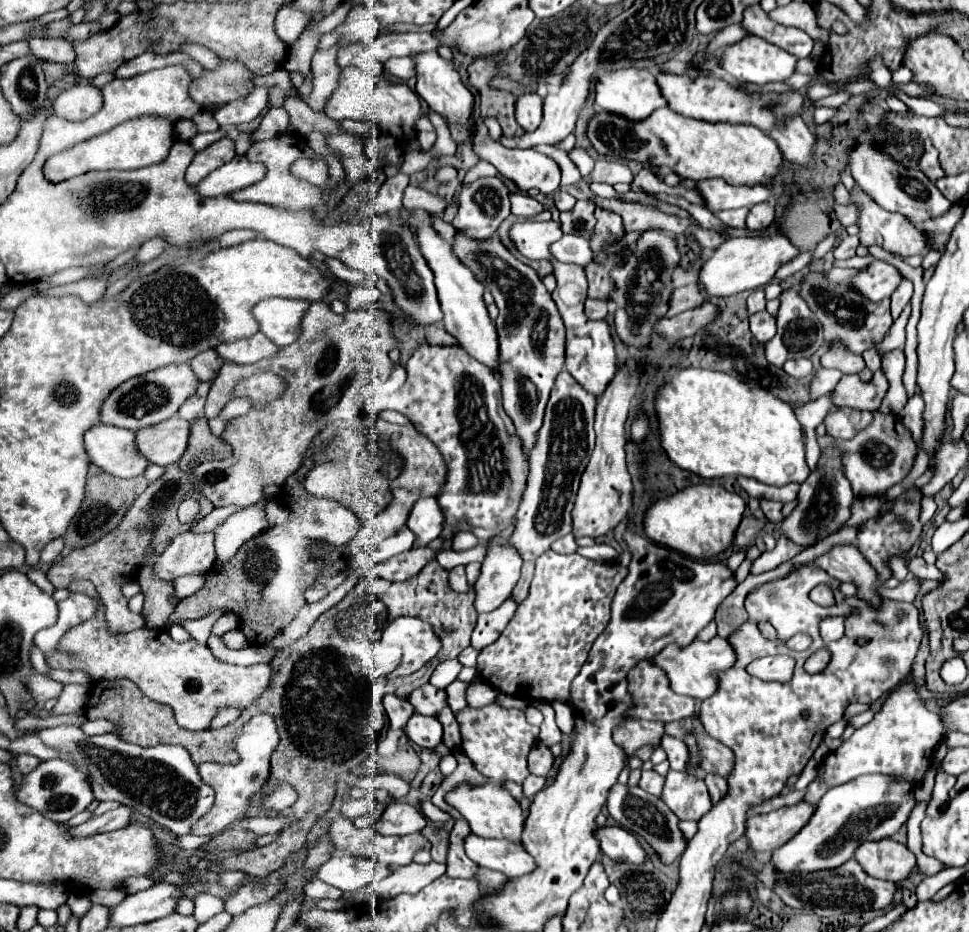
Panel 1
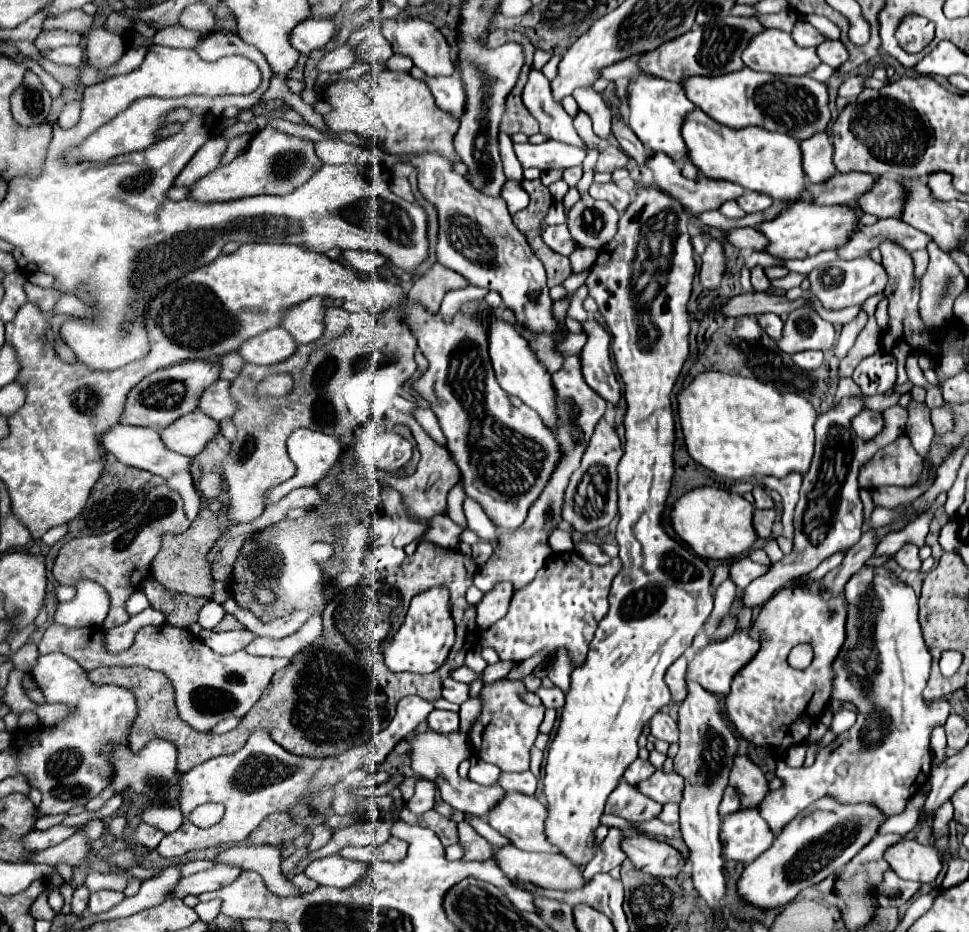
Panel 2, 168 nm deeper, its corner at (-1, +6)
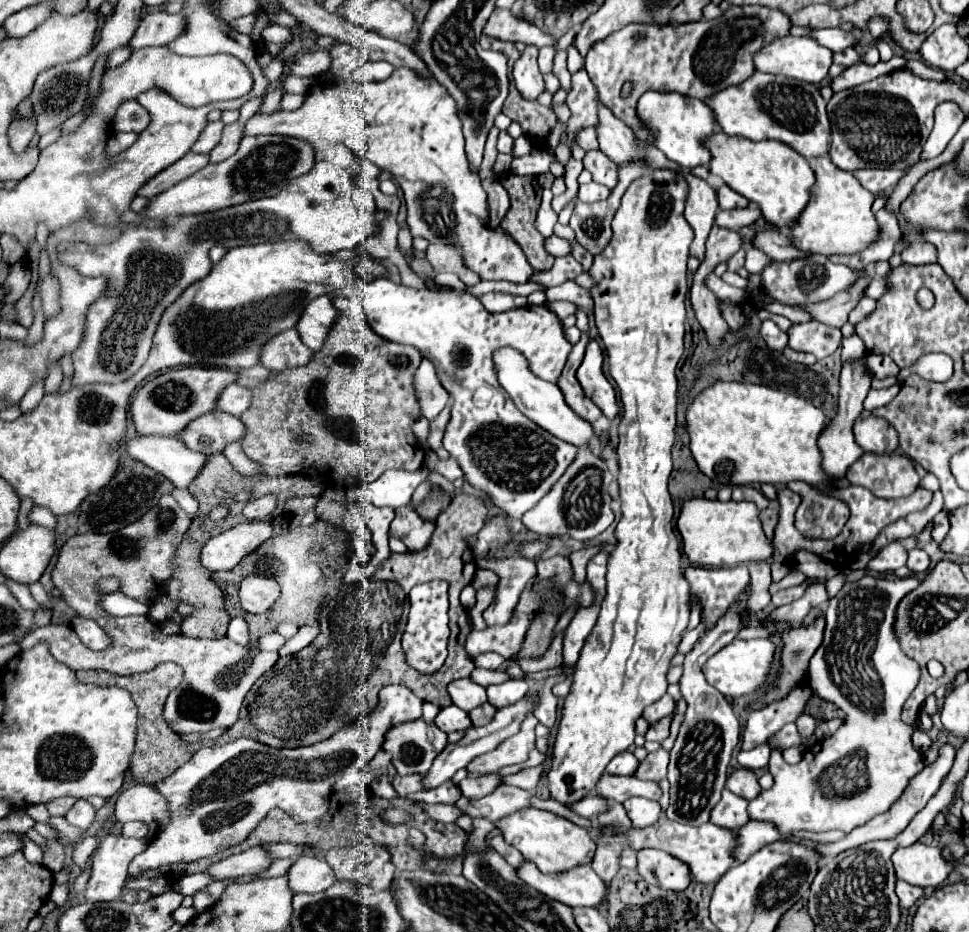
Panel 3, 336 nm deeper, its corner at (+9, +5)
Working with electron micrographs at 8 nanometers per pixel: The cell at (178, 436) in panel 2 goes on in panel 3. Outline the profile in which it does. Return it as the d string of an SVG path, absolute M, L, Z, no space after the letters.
M208 412L192 420L176 438L190 450L210 456L210 452L222 452L228 442L240 440L244 436L244 424L240 418L224 412Z

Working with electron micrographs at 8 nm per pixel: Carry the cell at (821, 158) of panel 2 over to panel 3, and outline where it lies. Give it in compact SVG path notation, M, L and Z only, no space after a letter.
M828 156L810 160L810 168L816 174L816 182L810 190L810 200L800 212L796 222L790 226L790 242L794 248L810 254L850 254L860 252L866 244L878 236L878 226L870 210L874 194L858 184L852 172L836 168Z

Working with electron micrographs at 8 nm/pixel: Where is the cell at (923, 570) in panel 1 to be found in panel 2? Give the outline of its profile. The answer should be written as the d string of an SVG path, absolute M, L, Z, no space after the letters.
M904 545L896 555L894 555L894 561L902 567L902 569L908 569L908 571L918 571L922 561L918 557L918 547L916 545Z

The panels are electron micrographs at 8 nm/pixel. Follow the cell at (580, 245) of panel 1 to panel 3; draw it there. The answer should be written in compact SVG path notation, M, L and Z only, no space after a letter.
M546 188L544 190L544 196L542 196L542 206L540 206L538 218L536 218L536 230L544 238L550 238L552 236L552 228L558 222L558 214L550 208L550 200L552 200L552 192Z

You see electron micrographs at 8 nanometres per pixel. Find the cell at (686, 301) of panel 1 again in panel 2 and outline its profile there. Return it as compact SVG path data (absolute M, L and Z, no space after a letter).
M710 239L706 253L702 255L702 267L700 267L700 279L702 285L710 291L718 289L722 283L726 271L726 255L724 255L724 245L718 239Z

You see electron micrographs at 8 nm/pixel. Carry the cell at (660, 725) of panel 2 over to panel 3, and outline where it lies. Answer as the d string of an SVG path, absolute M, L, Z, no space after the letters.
M666 694L666 696L662 696L662 700L650 704L650 708L646 708L646 712L644 712L642 716L644 716L650 724L654 724L654 722L662 720L664 716L668 716L672 710L674 710L674 702L672 702L672 698Z

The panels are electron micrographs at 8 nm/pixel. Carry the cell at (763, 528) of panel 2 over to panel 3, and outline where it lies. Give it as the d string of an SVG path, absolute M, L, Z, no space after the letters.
M770 502L770 506L760 512L760 520L762 520L764 534L766 534L768 538L772 538L774 526L776 526L776 522L778 522L778 506L776 506L776 502Z

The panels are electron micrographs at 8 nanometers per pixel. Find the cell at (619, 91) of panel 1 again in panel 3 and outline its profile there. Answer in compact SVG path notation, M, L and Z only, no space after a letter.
M650 90L638 100L638 120L652 134L654 146L666 154L668 160L680 164L684 170L692 170L700 164L708 164L710 154L704 148L704 138L714 132L714 116L702 100L678 94Z

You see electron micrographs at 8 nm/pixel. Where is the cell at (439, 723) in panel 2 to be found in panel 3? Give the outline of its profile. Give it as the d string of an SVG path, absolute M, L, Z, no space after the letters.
M448 706L448 708L442 708L434 720L434 724L444 730L444 732L454 732L454 730L466 730L470 728L470 718L468 718L468 712L460 710L460 708L454 708L454 706Z

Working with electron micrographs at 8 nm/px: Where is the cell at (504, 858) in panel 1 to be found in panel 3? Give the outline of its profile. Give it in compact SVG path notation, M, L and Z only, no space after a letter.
M524 862L516 868L516 876L530 888L542 892L548 898L564 902L572 908L590 906L596 908L606 898L606 886L590 868L590 864L576 866L568 872L544 874L532 862Z

